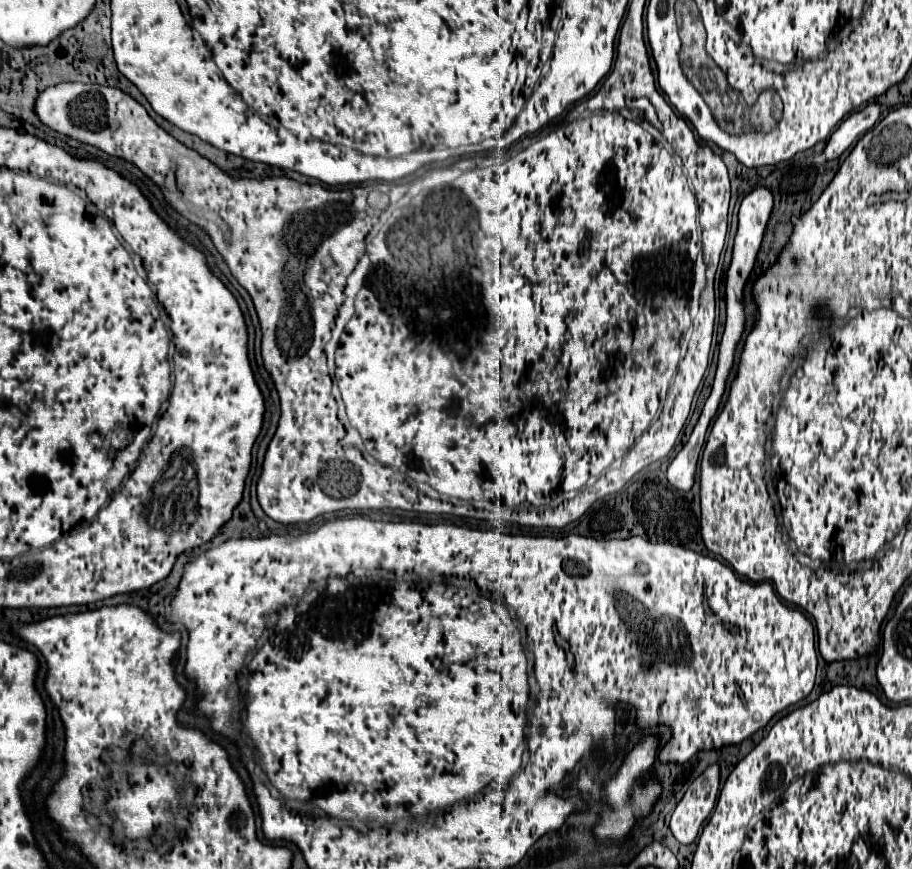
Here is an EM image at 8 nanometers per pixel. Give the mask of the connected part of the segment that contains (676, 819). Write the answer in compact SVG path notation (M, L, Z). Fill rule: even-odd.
M719 765L707 767L687 789L683 799L673 811L671 833L681 845L691 845L703 821L709 817L719 795Z

